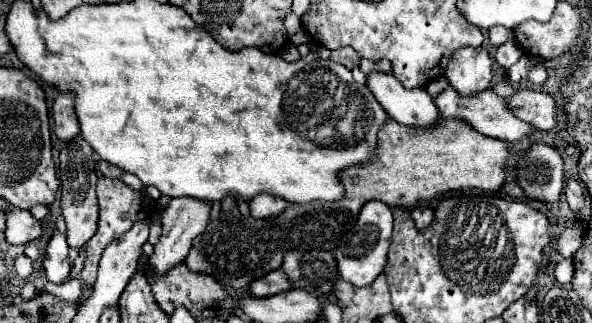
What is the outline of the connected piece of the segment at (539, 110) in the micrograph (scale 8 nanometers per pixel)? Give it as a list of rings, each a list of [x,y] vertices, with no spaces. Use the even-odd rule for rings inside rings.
[[[517,89],[511,97],[505,99],[505,103],[515,117],[533,125],[535,129],[551,131],[555,127],[555,101],[547,93]]]

